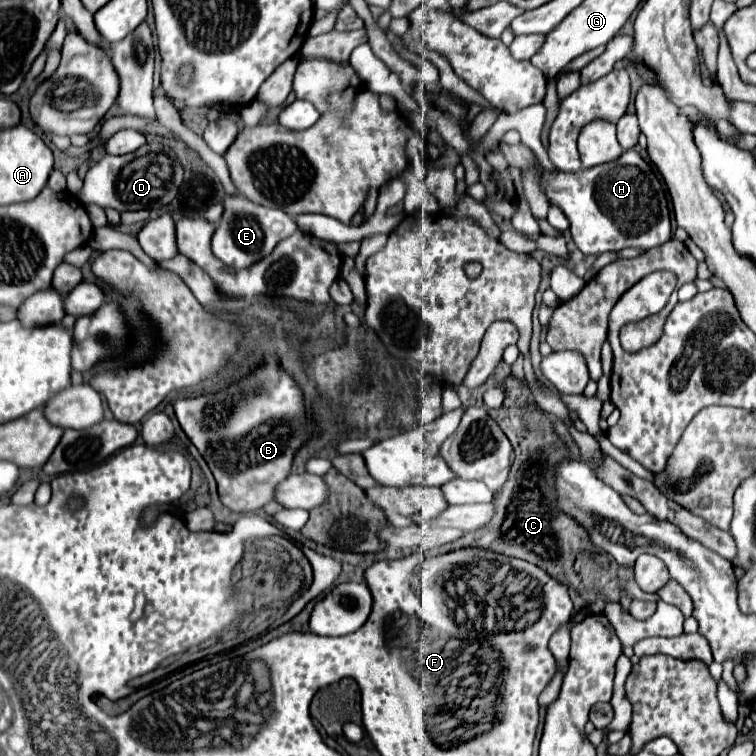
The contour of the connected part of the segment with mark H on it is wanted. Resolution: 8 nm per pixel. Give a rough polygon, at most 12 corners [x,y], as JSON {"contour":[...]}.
{"contour":[[634,151],[540,189],[584,255],[672,237],[666,195]]}

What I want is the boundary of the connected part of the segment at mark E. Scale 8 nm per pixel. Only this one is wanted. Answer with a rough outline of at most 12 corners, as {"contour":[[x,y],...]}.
{"contour":[[240,195],[212,237],[226,265],[246,269],[298,227],[282,209]]}

